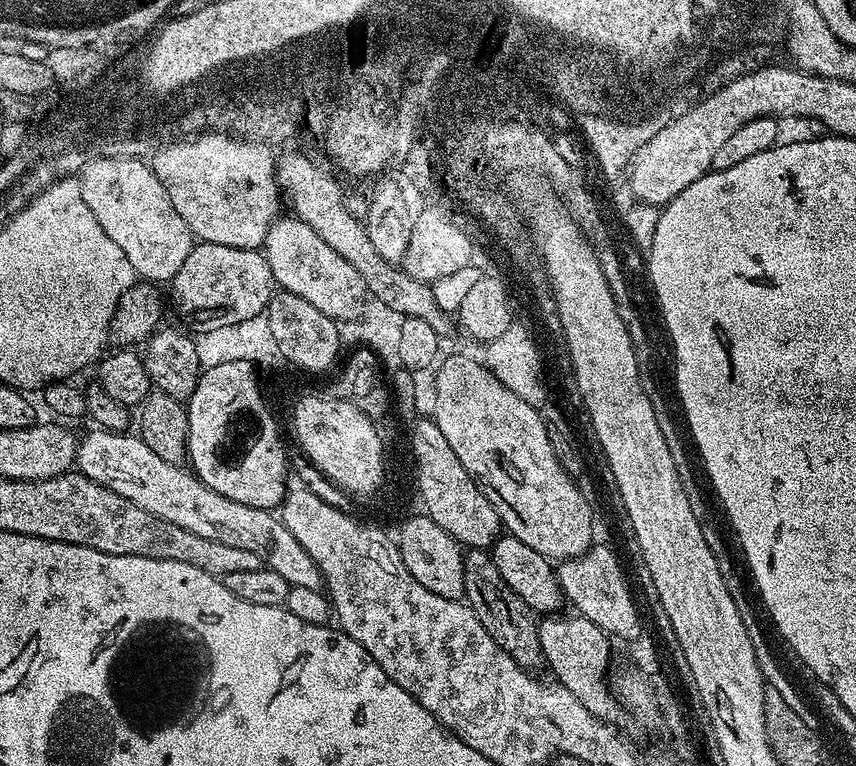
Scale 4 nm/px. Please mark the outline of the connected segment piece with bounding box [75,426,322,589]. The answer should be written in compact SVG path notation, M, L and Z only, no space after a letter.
M99 426L91 430L93 432L81 435L76 445L75 467L86 478L106 486L106 490L114 490L114 494L122 494L122 498L130 498L134 506L142 506L142 510L154 514L154 518L162 518L174 526L182 526L182 530L190 530L190 534L198 534L198 538L251 550L258 554L263 567L282 574L290 586L321 587L322 573L316 560L302 550L302 542L286 530L284 521L275 511L242 506L242 502L234 502L234 498L210 490L210 486L202 483L187 467L162 462L139 435L107 432Z

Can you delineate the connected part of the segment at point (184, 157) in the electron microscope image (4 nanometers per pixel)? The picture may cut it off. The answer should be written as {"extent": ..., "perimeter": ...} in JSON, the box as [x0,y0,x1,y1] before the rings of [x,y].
{"extent":[150,131,282,249],"perimeter":[[[206,131],[195,138],[177,140],[160,149],[150,167],[162,182],[174,210],[182,214],[182,222],[197,241],[221,243],[222,246],[263,249],[266,234],[281,215],[282,191],[277,184],[277,161],[272,160],[273,149],[249,139],[237,139],[227,132]]]}

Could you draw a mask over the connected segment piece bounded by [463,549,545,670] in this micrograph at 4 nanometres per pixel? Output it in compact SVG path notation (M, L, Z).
M469 549L464 555L463 564L464 596L475 616L485 626L486 632L494 642L506 650L518 662L520 668L537 670L542 668L544 655L541 653L541 640L538 638L539 623L528 604L510 589L509 584L494 564L491 555L485 549Z

